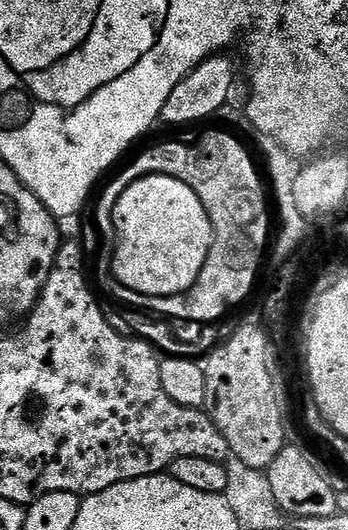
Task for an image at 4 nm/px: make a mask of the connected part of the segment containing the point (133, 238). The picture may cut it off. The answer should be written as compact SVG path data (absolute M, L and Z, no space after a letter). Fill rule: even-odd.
M151 174L145 178L139 178L134 184L130 184L130 188L126 188L126 192L122 192L122 196L116 201L116 207L112 209L111 229L113 231L116 230L116 238L114 234L114 253L112 256L115 281L134 292L145 294L147 298L165 298L171 294L182 294L184 291L189 290L198 280L198 276L206 264L206 256L212 247L212 225L210 224L206 208L202 208L202 202L198 200L198 196L189 186L182 184L182 180L174 180L165 174Z

